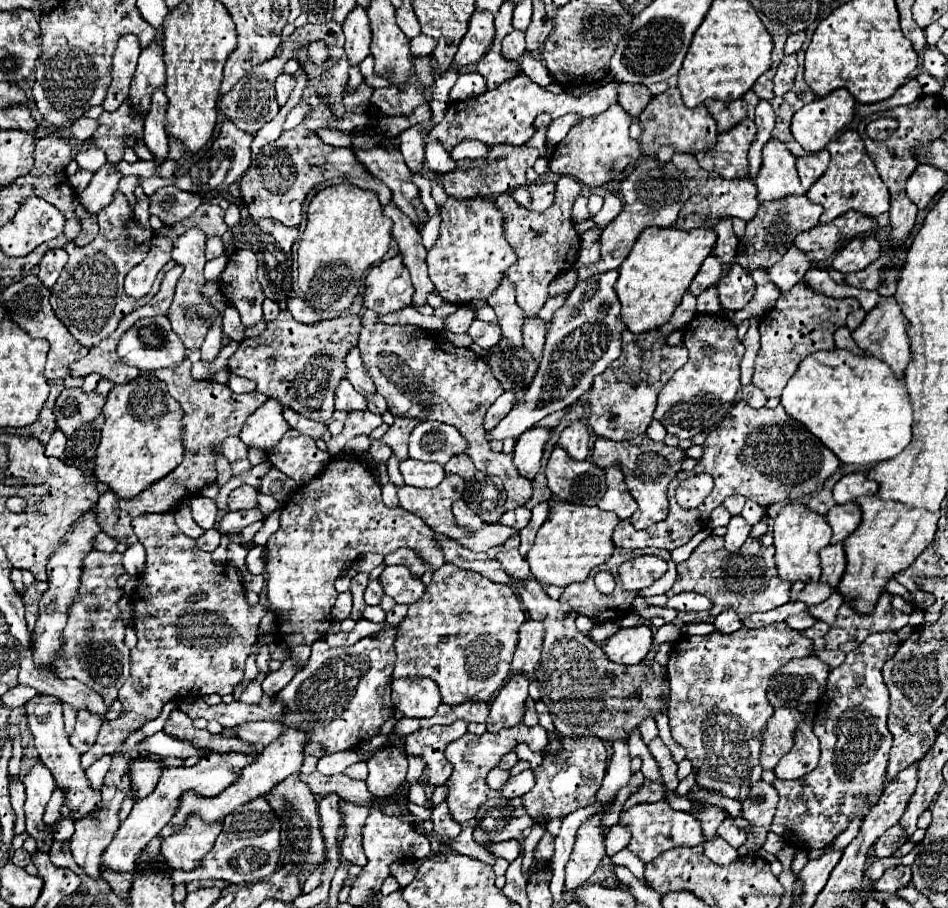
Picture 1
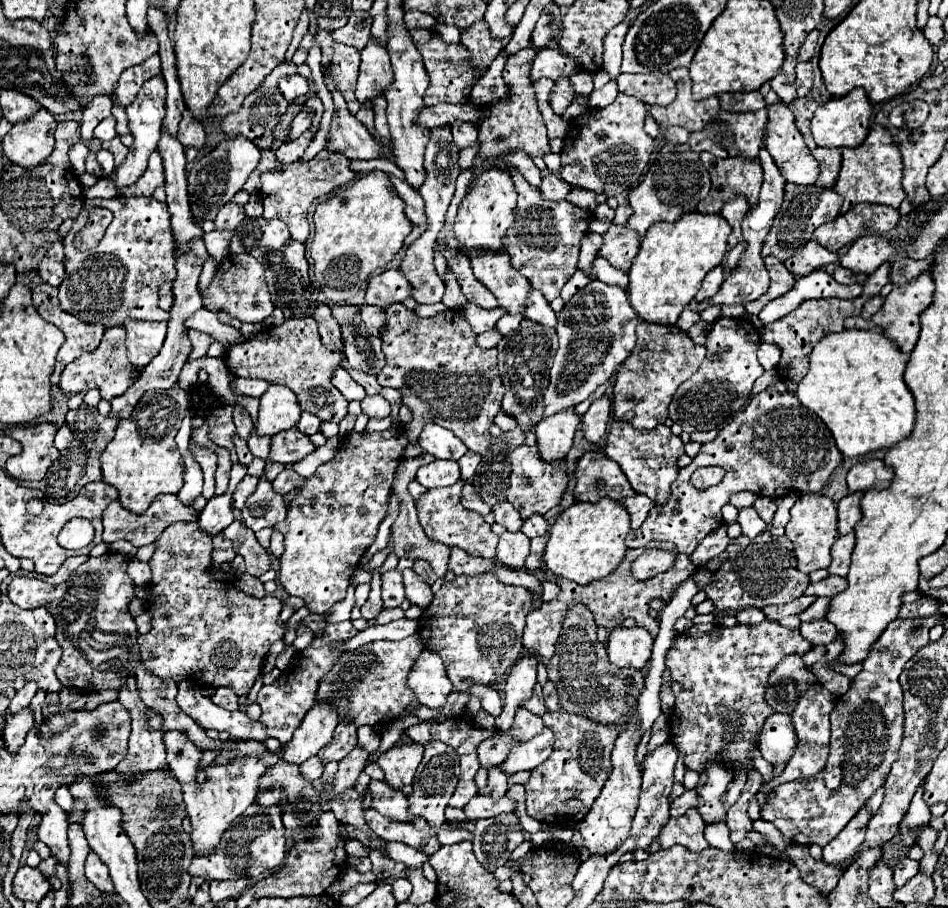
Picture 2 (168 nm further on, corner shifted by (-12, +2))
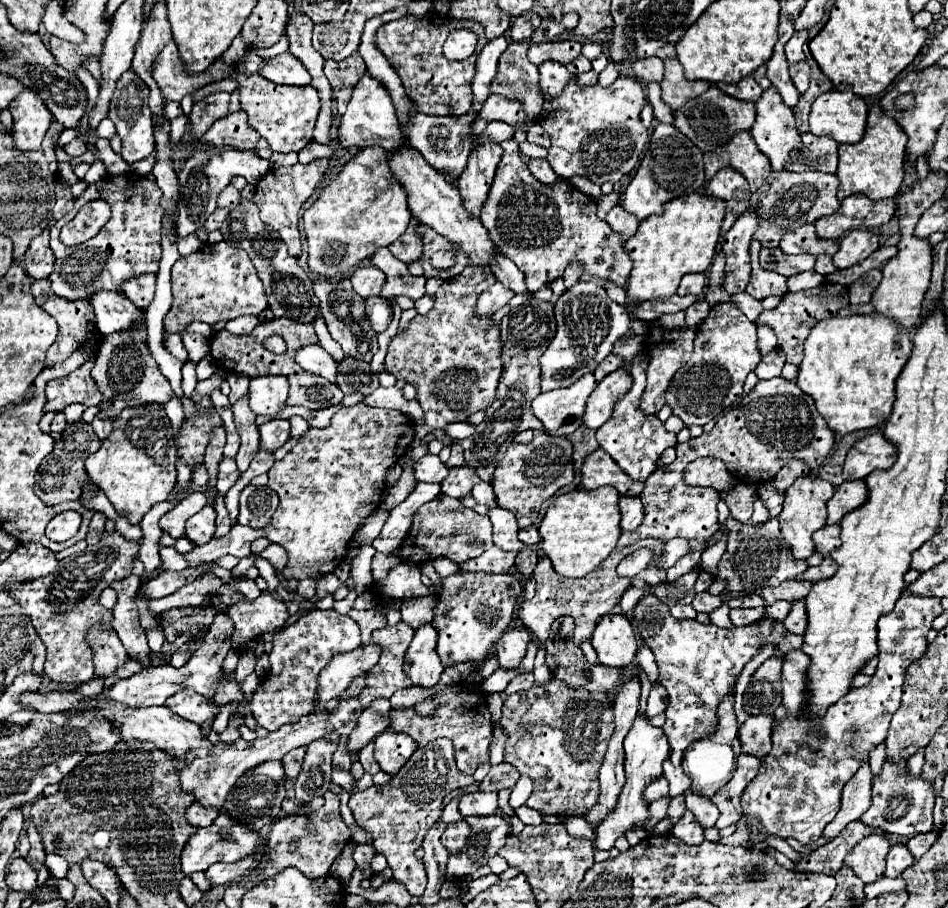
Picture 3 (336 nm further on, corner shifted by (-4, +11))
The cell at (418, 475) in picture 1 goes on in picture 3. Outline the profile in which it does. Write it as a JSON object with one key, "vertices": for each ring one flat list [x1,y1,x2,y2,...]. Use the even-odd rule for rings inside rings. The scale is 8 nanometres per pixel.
{"vertices":[[425,454,415,462,415,478,419,482,443,482,443,478,447,478,447,466,439,460,439,456]]}

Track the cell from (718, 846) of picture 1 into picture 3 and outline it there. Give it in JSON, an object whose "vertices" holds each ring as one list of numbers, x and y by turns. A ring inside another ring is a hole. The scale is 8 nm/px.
{"vertices":[[687,790,685,798,687,798,687,808,695,814,695,818,699,820,699,824,703,828,715,826,715,820,719,818,719,810,713,806,713,802,709,798,703,798,703,796,695,794,693,790]]}

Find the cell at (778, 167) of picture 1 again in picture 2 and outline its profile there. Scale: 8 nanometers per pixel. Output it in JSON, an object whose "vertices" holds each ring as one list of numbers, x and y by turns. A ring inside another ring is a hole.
{"vertices":[[775,103,769,107,765,145,767,145,769,155,773,157,775,165,779,167,779,171,787,183,795,183,795,185,813,185,815,183,815,179,819,175,819,165,817,165,815,157,811,155,811,151,807,149,801,133,797,131,795,121,793,121,793,113,787,109,785,103]]}

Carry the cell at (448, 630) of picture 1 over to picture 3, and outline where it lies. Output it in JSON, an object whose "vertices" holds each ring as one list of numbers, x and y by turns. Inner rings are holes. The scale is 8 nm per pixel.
{"vertices":[[463,572,443,578,435,620,431,622,439,632,437,654,443,666,457,662,481,664,485,658,489,658,495,642,499,642,499,638,507,632,509,622,513,620,519,594,521,582,513,574]]}

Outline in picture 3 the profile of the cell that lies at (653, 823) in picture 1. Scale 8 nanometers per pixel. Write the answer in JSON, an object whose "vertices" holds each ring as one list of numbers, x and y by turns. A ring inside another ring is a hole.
{"vertices":[[687,810,685,816,673,826,671,830,673,836,677,836,679,840,683,840,685,844,689,846,697,846,701,844,705,838,703,838,703,828,699,826,699,822,695,822,695,816]]}

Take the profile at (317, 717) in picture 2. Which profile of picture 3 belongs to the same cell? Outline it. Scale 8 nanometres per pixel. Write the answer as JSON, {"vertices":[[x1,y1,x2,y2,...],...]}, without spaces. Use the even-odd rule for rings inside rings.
{"vertices":[[361,644,359,648,347,652,347,654,337,654,331,658,331,662,321,670,319,674,319,690,317,690,317,706,321,712,329,700,337,698,347,690,347,686,371,666,377,664,379,660,379,644]]}

